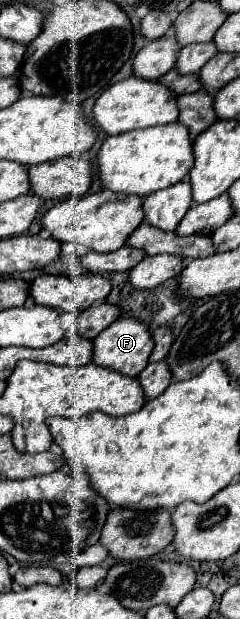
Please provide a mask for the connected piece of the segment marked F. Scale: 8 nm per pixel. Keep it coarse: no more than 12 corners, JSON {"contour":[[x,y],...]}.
{"contour":[[118,319],[94,339],[92,363],[138,377],[152,335]]}

